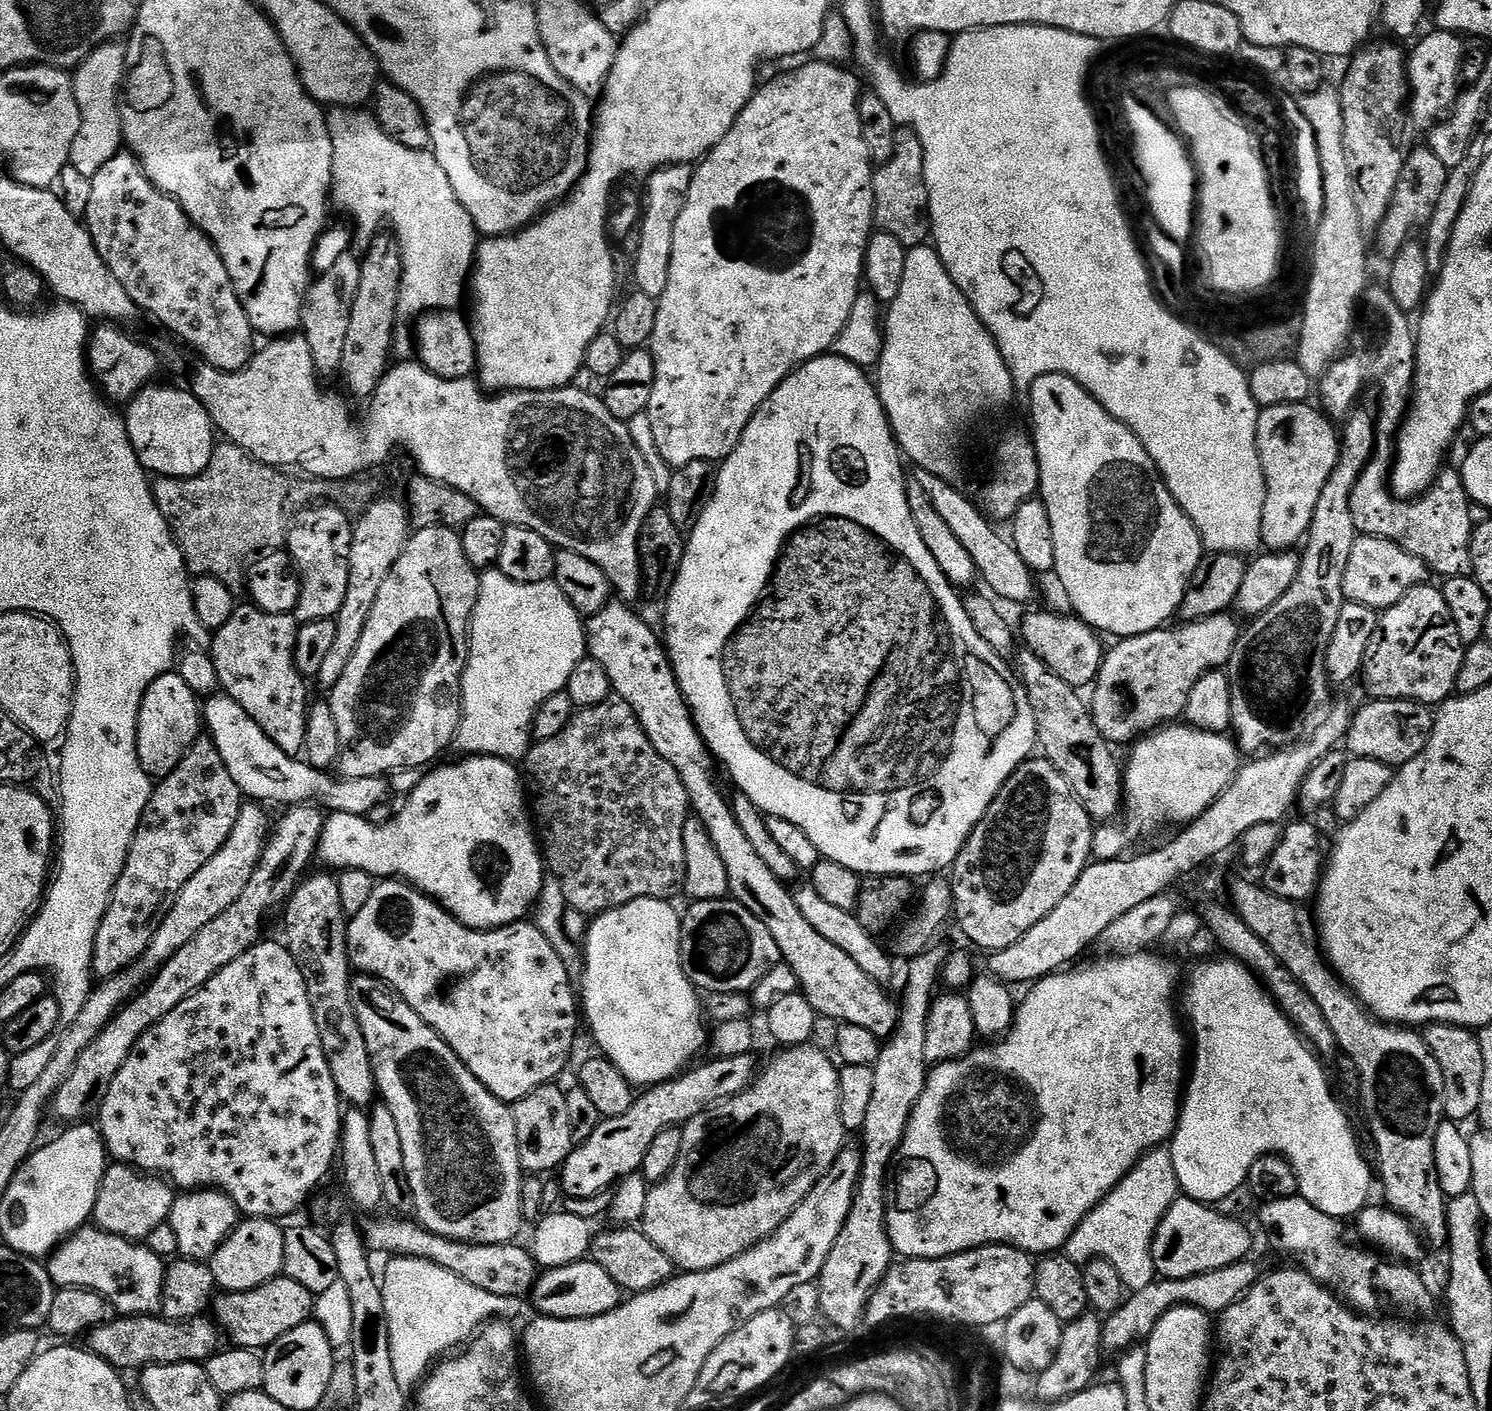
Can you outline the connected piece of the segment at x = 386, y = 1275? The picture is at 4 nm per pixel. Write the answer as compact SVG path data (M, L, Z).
M397 1256L387 1262L384 1272L382 1268L380 1289L386 1302L386 1318L390 1318L390 1358L394 1358L394 1375L398 1377L398 1386L405 1390L415 1389L437 1361L467 1345L493 1318L512 1318L508 1316L520 1312L521 1301L517 1297L478 1290L478 1286L470 1286L470 1282L458 1278L458 1274L429 1260Z

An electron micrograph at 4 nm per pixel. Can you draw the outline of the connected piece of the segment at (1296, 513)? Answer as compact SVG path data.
M1305 402L1270 406L1263 409L1258 418L1256 449L1266 482L1260 542L1270 552L1295 549L1307 537L1314 506L1318 506L1322 486L1326 486L1326 478L1330 478L1340 453L1333 421L1319 407L1310 405Z

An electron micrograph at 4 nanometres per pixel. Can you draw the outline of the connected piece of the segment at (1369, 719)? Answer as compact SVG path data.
M1369 699L1367 703L1353 711L1346 737L1347 751L1355 758L1374 758L1374 762L1388 764L1394 770L1418 758L1426 742L1430 742L1436 721L1433 709L1416 700Z

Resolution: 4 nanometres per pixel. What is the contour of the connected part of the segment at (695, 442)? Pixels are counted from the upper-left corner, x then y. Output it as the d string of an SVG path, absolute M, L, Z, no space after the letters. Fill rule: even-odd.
M817 58L812 62L813 64L804 64L801 68L794 69L789 76L780 76L769 84L761 83L757 87L742 114L738 114L734 126L730 126L726 138L722 138L722 142L718 142L718 146L709 150L707 156L695 165L682 214L678 214L678 222L674 222L670 279L667 280L666 290L662 290L658 301L658 319L654 322L654 334L650 341L656 377L647 410L654 426L654 442L662 458L673 469L686 466L686 462L722 462L727 458L738 446L740 436L751 422L752 415L762 407L766 398L770 398L772 391L788 377L788 373L805 364L807 360L825 355L835 345L850 318L855 300L862 293L864 255L868 237L874 231L874 165L862 138L860 116L856 113L862 89L859 82L847 72L847 67L839 63L824 63Z

